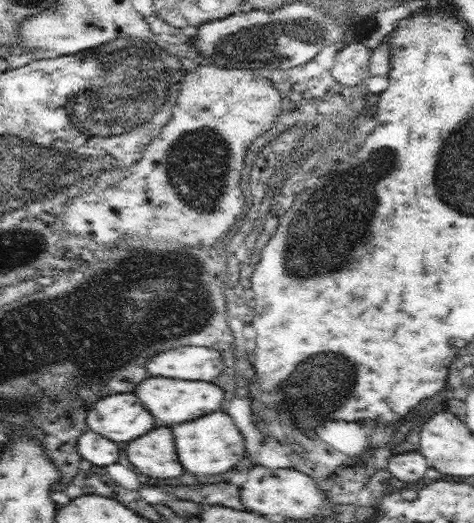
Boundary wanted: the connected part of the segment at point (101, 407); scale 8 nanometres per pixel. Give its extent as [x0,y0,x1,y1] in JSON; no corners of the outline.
[86,393,154,443]

